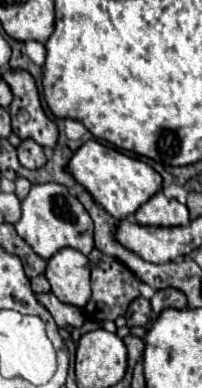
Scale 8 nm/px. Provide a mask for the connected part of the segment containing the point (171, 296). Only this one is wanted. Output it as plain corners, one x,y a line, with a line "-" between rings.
164,288
164,290
158,290
154,294
154,298
150,300
152,304
152,312
154,316
162,314
162,310
166,308
176,308
176,310
184,310
186,308
186,298
182,292
174,290
174,288

